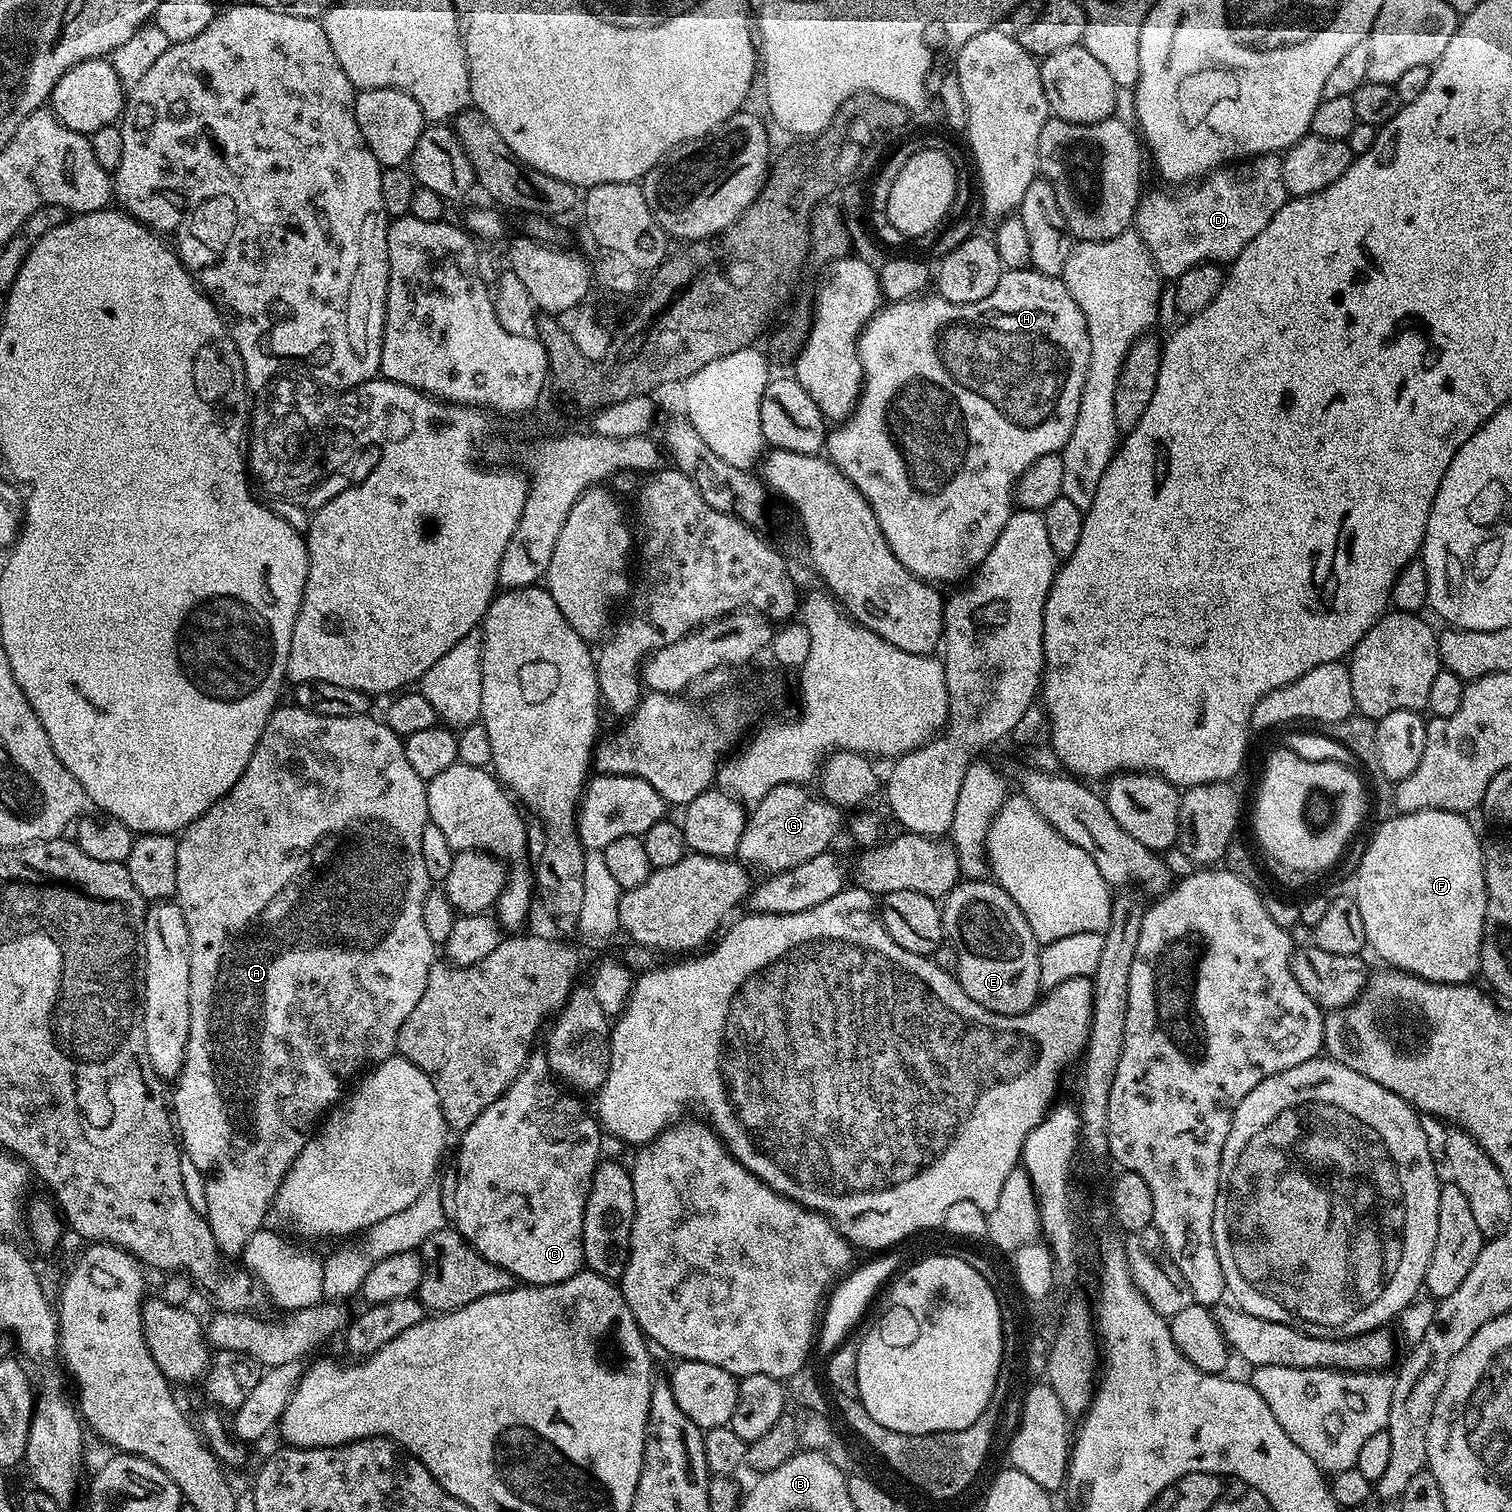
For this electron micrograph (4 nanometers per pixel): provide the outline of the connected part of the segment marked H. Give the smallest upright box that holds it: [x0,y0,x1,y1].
[826,270,1090,586]

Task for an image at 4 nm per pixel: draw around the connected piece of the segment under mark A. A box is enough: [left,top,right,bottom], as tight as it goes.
[170,706,438,1258]

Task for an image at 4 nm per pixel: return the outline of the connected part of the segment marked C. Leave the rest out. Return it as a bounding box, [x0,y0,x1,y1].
[450,1050,602,1286]

